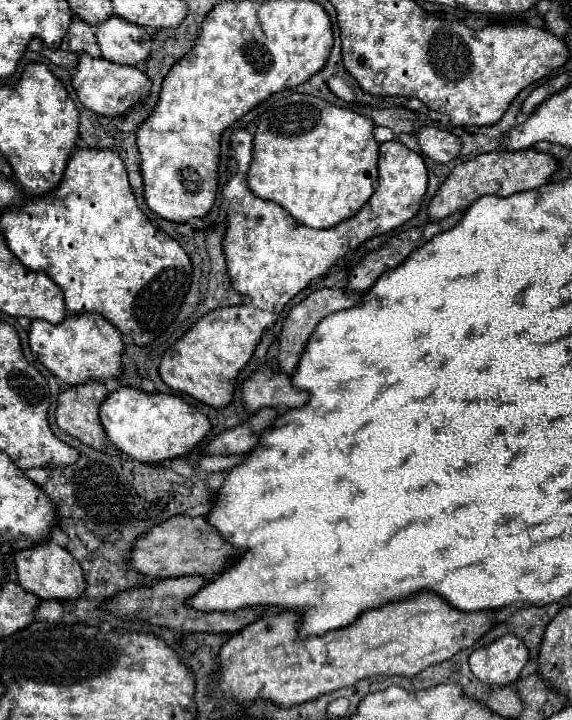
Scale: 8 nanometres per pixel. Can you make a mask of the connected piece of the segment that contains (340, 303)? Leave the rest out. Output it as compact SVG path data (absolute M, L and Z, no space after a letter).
M317 289L317 291L313 291L311 295L307 295L301 303L297 303L297 305L289 311L289 315L285 317L281 335L279 335L279 339L277 339L277 343L279 343L279 353L277 353L275 359L277 359L279 371L285 371L285 375L291 377L291 375L295 373L297 361L299 361L299 357L301 357L301 353L303 353L303 347L305 347L309 335L313 333L313 329L317 327L317 323L319 323L321 319L325 319L327 315L335 313L335 311L353 307L359 299L361 299L359 293L353 293L353 295L351 295L351 293L345 293L343 289Z

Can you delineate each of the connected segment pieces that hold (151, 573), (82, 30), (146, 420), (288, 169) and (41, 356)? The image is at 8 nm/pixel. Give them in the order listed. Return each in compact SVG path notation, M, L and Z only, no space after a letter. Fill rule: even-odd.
M175 515L149 529L143 537L137 537L127 565L153 581L165 577L189 577L189 575L215 577L221 569L227 567L233 553L235 549L227 541L223 541L223 537L213 527L205 523L205 517ZM203 531L205 531L205 539L203 539ZM219 539L221 539L221 547L217 547Z
M79 17L71 19L69 31L67 31L65 39L61 41L61 49L73 51L73 53L85 51L85 53L89 53L93 57L101 57L101 51L99 51L97 39L95 39L95 29L91 25L87 25Z
M119 387L99 407L107 439L123 453L141 463L159 463L191 451L211 429L209 419L181 397L171 393L145 393L135 387Z
M271 95L265 101L265 107L259 113L257 133L253 137L253 161L251 161L251 167L249 167L249 173L247 173L247 185L249 185L253 195L257 195L265 201L275 201L277 205L281 205L297 223L301 223L305 227L311 227L311 229L325 229L325 227L329 229L329 227L337 225L339 221L353 217L353 213L357 213L369 201L369 197L373 195L375 181L377 181L377 157L379 157L377 153L379 153L379 145L373 139L373 121L371 119L367 119L359 113L353 113L351 109L325 105L325 101L321 101L313 95L293 95L291 99L285 99L285 95Z
M99 313L69 315L59 325L35 319L29 327L29 345L33 355L67 385L79 385L89 379L105 381L121 373L121 333Z

